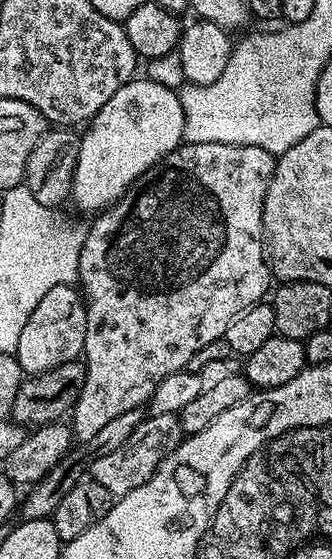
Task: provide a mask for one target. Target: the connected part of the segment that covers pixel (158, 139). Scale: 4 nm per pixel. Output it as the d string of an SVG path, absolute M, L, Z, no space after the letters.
M147 76L137 77L128 82L87 123L85 134L80 138L78 164L74 168L71 201L76 201L80 210L99 212L108 209L128 191L134 180L142 176L155 162L161 162L170 151L184 142L184 113L180 103L180 95L170 88L162 88L162 84L154 84Z

